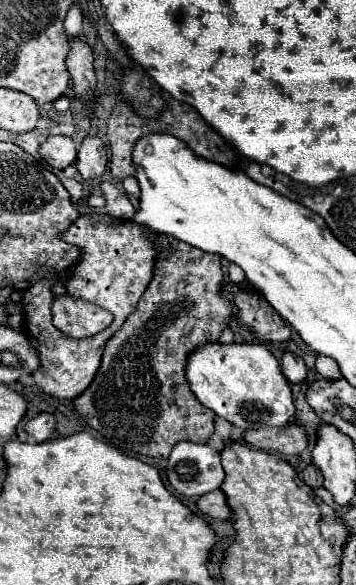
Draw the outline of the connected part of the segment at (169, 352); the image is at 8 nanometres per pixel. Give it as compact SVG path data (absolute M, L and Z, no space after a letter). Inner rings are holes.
M152 232L150 240L158 252L152 280L148 282L144 294L140 296L136 312L132 312L122 324L122 328L106 342L102 364L88 390L84 390L74 400L74 408L90 422L90 426L98 434L102 434L120 452L124 454L134 452L150 458L168 458L170 450L178 442L190 440L196 444L204 444L214 432L216 414L204 408L198 402L198 398L192 394L184 378L184 366L186 366L186 356L196 346L218 340L220 332L230 322L232 306L220 292L224 276L220 256L206 254L168 234Z

